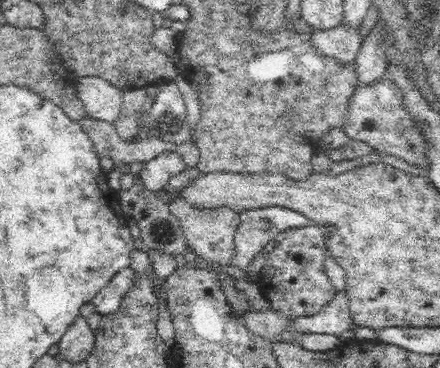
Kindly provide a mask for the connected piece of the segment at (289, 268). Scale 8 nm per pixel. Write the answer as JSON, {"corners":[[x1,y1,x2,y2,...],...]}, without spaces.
{"corners":[[317,224,281,231,276,245,269,252,267,266,256,280,263,296,270,300,270,308,291,319,299,316,313,318,334,296,336,290,327,277,325,260,329,257,325,234,328,229]]}

